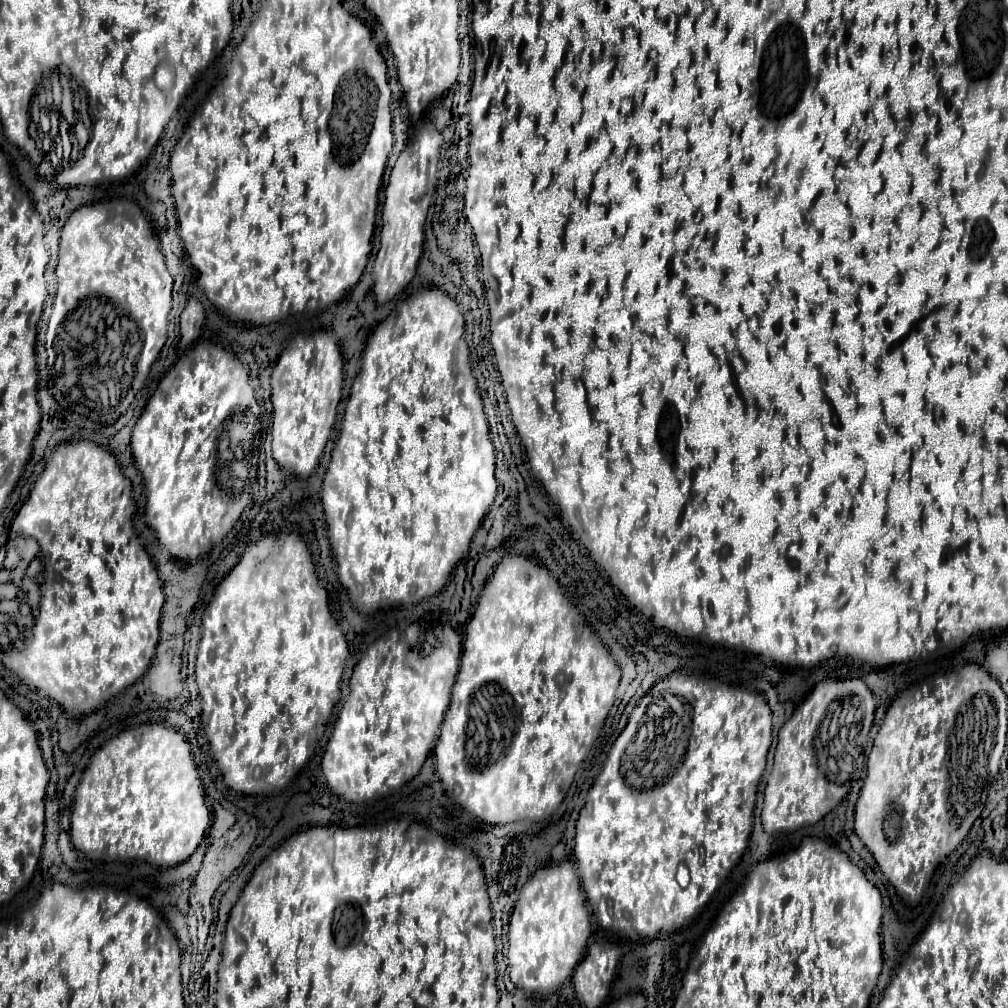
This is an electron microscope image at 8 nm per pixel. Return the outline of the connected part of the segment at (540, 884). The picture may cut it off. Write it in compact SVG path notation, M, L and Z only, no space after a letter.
M559 862L555 866L539 868L527 884L523 884L523 890L519 894L519 900L513 908L511 922L509 922L509 974L511 982L525 992L551 992L557 986L561 986L571 974L575 964L583 958L587 938L591 934L589 928L589 910L587 900L581 890L579 876L575 872L575 866L571 862Z

